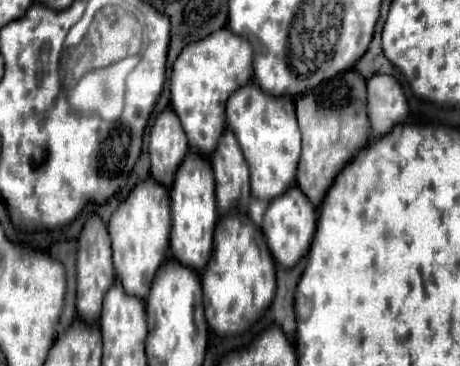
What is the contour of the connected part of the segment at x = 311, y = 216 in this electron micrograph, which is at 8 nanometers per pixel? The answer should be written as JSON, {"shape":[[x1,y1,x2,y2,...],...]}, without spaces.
{"shape":[[290,187,286,195,280,195,274,199,274,203,268,205,268,211,262,221,262,233,266,239,266,245,274,257,274,261,286,269,292,269,310,249,312,237,316,231,316,211,312,203,298,191,298,187]]}

